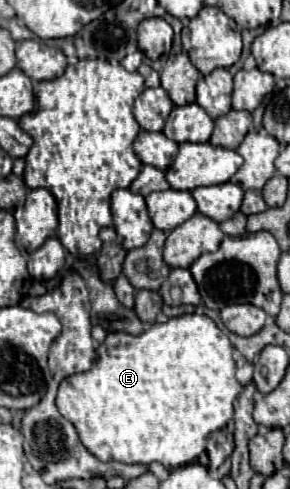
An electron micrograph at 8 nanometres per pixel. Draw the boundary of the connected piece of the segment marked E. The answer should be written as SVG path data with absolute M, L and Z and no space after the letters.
M182 315L166 323L154 323L140 335L110 333L96 349L92 369L60 383L56 407L74 423L82 445L96 459L146 465L158 461L174 469L200 457L206 451L208 435L222 429L232 417L232 405L242 391L234 375L232 353L234 345L228 335L206 315Z

